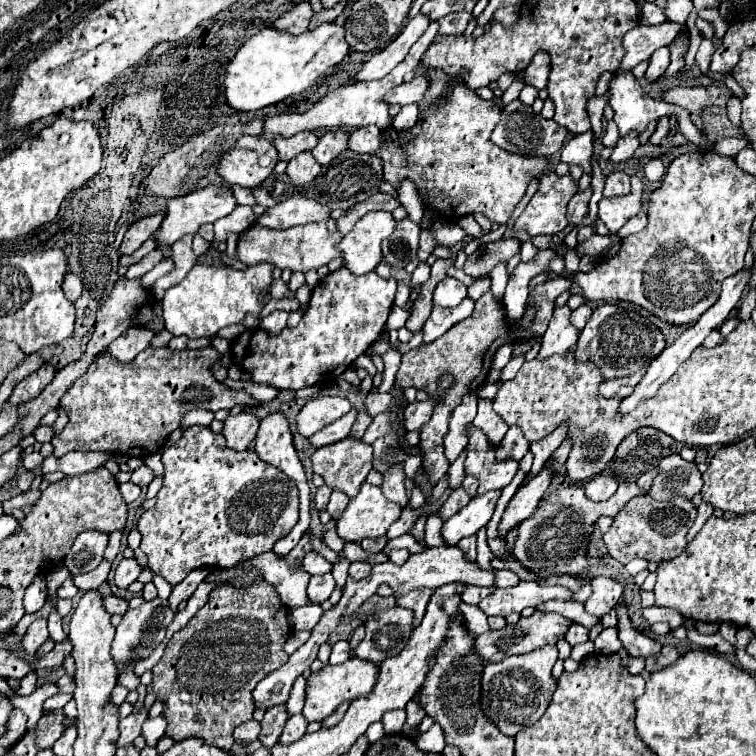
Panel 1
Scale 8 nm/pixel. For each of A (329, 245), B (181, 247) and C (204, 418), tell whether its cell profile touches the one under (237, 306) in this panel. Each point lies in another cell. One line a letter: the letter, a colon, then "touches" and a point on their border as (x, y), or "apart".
A: touches (262, 261)
B: touches (178, 282)
C: apart

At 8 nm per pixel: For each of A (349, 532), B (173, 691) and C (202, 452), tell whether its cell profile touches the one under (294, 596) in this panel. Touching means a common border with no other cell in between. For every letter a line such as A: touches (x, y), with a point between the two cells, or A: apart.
A: apart
B: touches (276, 591)
C: touches (259, 555)

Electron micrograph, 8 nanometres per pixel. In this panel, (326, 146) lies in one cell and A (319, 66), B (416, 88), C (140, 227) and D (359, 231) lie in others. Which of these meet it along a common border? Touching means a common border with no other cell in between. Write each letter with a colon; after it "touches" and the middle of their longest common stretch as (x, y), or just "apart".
A: apart
B: apart
C: apart
D: apart

